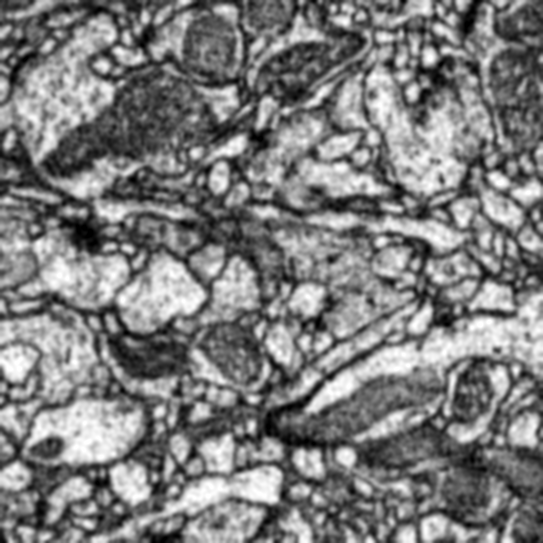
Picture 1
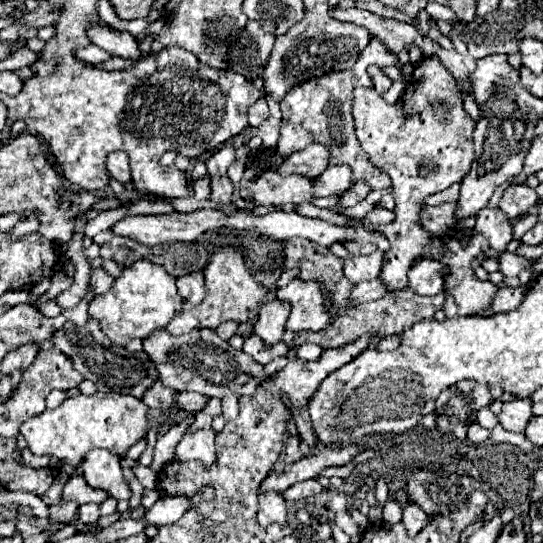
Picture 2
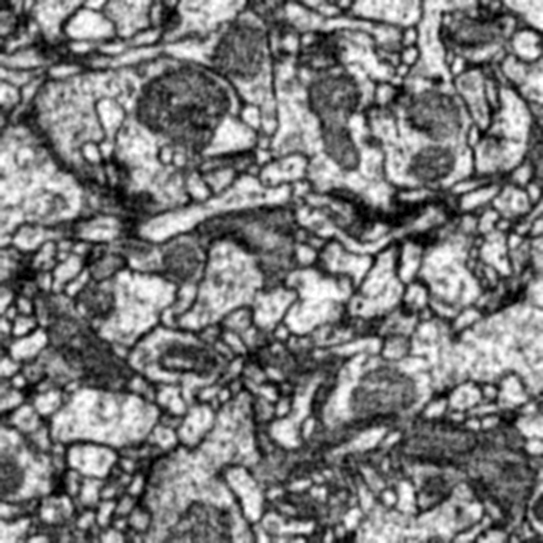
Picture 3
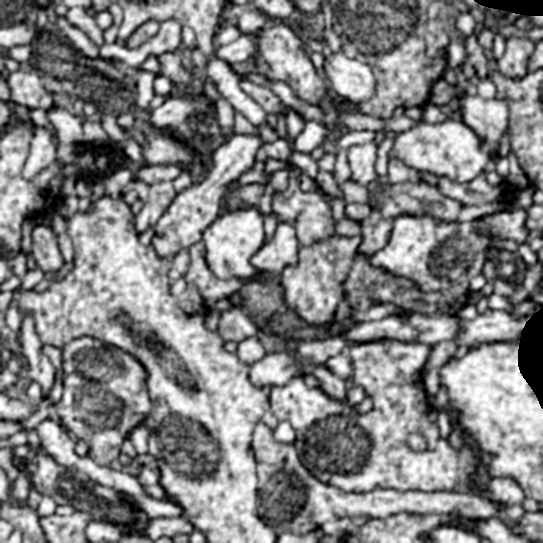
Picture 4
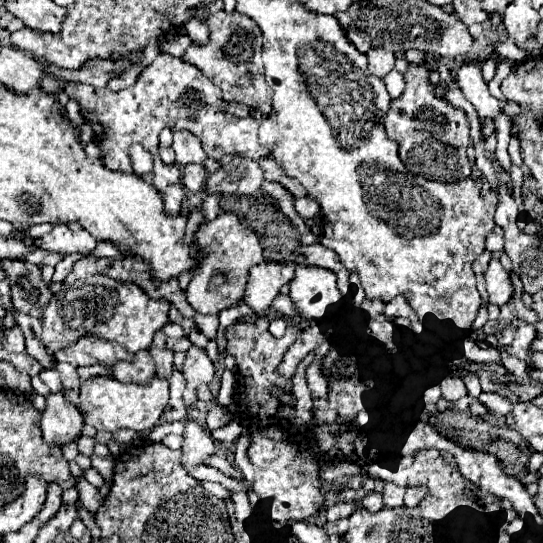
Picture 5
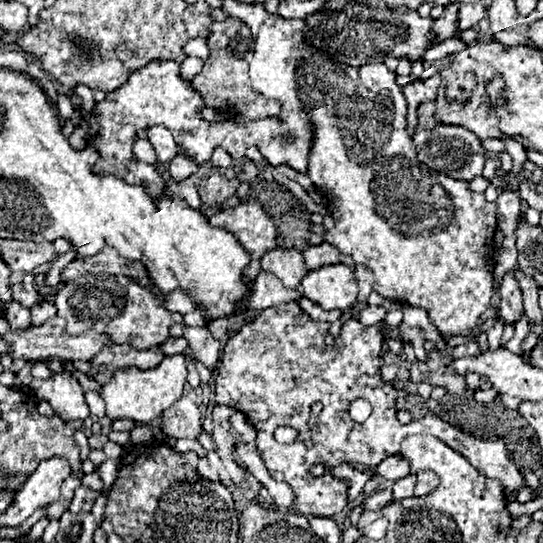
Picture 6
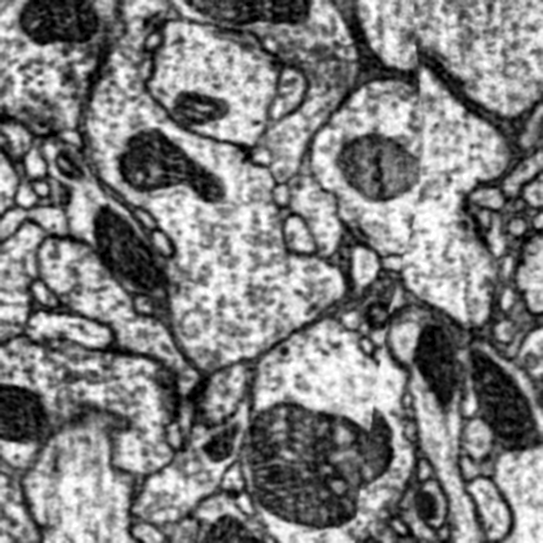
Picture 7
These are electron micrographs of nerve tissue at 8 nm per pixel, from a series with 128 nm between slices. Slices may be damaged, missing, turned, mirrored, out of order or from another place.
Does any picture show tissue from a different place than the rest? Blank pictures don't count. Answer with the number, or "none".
7

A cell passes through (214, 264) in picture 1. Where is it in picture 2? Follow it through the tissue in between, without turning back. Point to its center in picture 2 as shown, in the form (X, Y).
(192, 286)

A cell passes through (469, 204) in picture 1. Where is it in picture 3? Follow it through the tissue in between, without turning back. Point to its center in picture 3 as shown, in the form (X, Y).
(503, 148)

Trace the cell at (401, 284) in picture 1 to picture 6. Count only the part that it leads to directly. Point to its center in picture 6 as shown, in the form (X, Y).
(334, 288)

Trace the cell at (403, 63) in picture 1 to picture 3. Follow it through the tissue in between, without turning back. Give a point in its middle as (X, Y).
(321, 113)

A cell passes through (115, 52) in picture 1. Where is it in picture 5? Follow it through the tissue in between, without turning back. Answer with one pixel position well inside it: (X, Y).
(37, 9)

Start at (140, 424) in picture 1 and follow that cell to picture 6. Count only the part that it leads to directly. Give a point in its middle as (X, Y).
(140, 394)

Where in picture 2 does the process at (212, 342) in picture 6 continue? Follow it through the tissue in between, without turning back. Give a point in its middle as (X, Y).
(200, 447)

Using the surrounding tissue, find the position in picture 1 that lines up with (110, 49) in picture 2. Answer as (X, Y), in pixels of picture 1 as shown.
(99, 56)

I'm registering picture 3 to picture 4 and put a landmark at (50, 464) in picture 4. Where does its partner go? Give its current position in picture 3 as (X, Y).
(471, 57)

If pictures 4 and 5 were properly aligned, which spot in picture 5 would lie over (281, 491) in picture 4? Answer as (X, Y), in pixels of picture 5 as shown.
(239, 54)

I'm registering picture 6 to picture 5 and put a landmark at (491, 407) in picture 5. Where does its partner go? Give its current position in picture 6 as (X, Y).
(504, 401)

